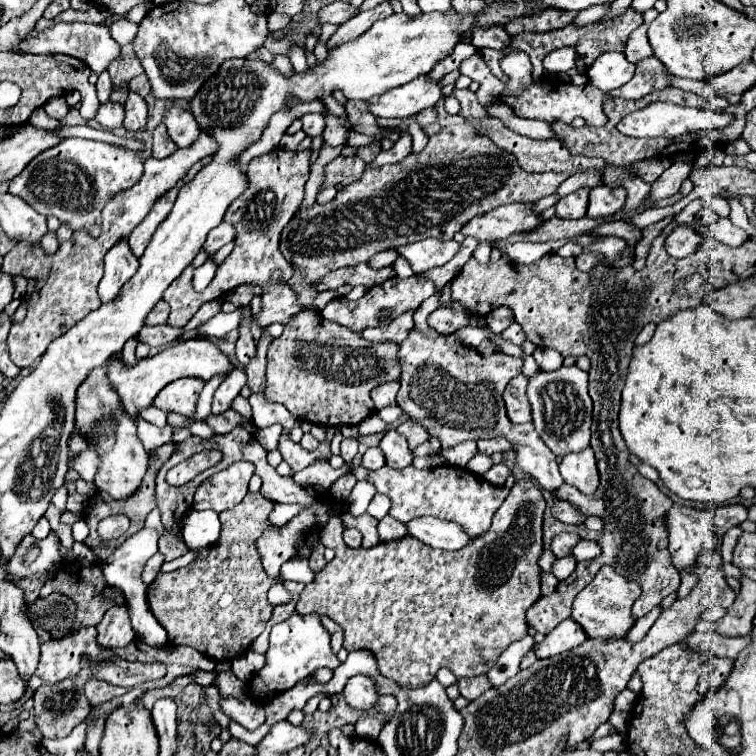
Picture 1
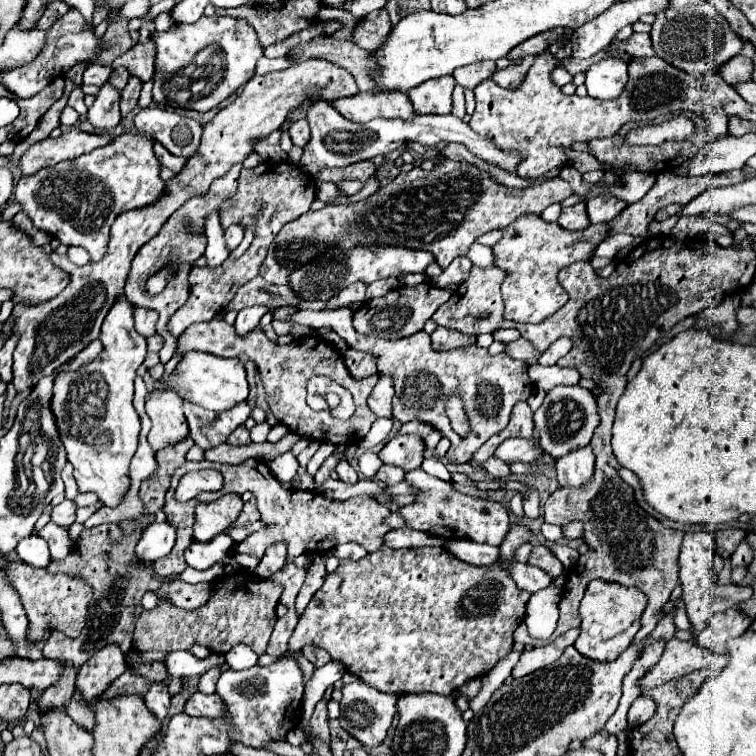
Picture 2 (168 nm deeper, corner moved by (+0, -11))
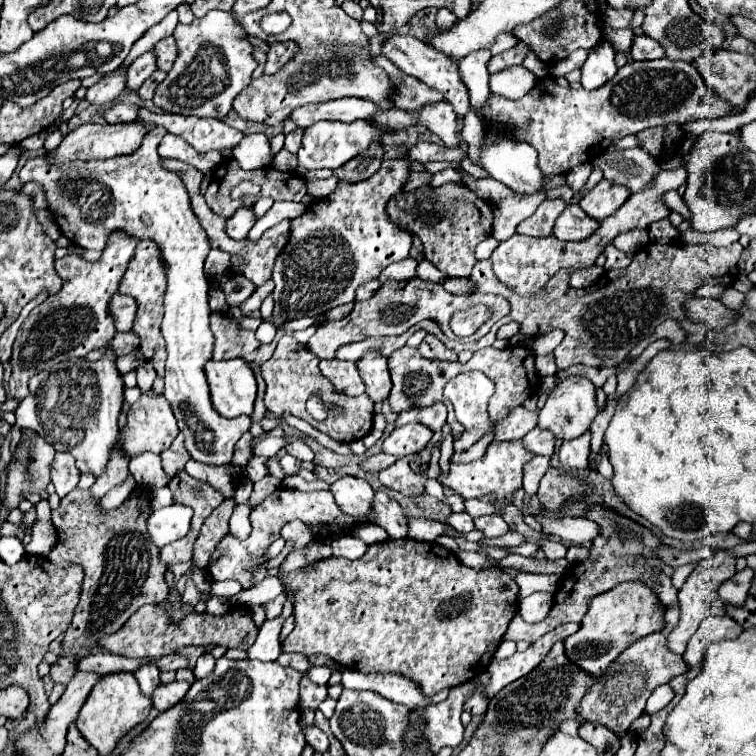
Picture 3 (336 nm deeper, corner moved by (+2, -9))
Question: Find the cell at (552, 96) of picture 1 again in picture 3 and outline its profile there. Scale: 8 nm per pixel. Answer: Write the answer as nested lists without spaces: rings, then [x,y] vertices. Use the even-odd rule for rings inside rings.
[[[662,57],[652,61],[632,61],[624,65],[622,69],[618,69],[612,81],[596,91],[576,91],[570,87],[560,87],[546,75],[544,79],[538,79],[532,91],[518,101],[510,101],[492,93],[488,101],[478,109],[478,117],[482,121],[496,121],[496,125],[508,125],[508,129],[524,129],[522,139],[534,145],[534,149],[538,151],[538,165],[548,175],[568,173],[572,167],[596,159],[600,151],[608,149],[616,139],[634,135],[642,129],[666,123],[714,119],[732,115],[734,111],[734,105],[728,105],[722,97],[712,95],[694,63],[670,61]]]

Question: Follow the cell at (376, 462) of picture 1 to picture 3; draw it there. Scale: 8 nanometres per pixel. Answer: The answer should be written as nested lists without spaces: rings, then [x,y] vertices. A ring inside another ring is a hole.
[[[400,459],[394,465],[390,465],[388,469],[380,471],[380,483],[390,489],[402,491],[404,495],[418,495],[424,489],[426,477],[420,475],[418,471],[414,471],[410,467],[408,459]]]

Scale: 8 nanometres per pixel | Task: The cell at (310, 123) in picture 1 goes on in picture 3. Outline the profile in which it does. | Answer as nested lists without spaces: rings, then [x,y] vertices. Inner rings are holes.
[[[294,129],[292,133],[288,133],[286,135],[286,149],[290,151],[290,153],[298,153],[298,149],[300,149],[300,141],[302,141],[302,129]]]

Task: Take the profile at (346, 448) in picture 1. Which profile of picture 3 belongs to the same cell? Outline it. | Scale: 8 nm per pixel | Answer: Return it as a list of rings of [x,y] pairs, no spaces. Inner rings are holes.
[[[344,475],[332,485],[332,493],[344,513],[354,515],[358,521],[366,523],[366,519],[362,517],[368,513],[374,497],[374,489],[366,479]]]

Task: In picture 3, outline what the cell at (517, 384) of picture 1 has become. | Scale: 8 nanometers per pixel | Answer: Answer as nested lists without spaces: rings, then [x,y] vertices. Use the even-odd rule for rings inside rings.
[[[516,407],[510,411],[510,415],[496,425],[496,437],[494,441],[518,441],[522,439],[530,429],[536,427],[536,413],[530,413],[524,407]]]

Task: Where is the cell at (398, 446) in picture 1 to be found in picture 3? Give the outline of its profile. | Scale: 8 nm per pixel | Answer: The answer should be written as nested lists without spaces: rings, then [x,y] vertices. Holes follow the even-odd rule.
[[[408,423],[400,429],[394,429],[382,445],[382,451],[394,455],[396,459],[406,459],[424,449],[432,439],[432,431],[420,423]]]

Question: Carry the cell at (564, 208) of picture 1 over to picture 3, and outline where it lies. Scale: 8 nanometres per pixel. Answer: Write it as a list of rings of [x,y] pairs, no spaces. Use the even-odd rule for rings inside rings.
[[[568,205],[560,217],[556,219],[554,225],[554,235],[562,241],[580,241],[586,239],[590,233],[594,233],[598,229],[598,221],[592,221],[592,217],[588,217],[580,205]]]

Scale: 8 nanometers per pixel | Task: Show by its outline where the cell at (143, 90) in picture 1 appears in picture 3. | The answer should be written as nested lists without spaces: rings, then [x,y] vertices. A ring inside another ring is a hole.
[[[156,71],[156,73],[152,73],[152,75],[142,83],[142,87],[138,89],[140,99],[142,99],[142,101],[150,101],[150,99],[152,99],[152,95],[154,95],[156,85],[158,85],[164,77],[166,77],[166,73],[164,73],[164,71]]]

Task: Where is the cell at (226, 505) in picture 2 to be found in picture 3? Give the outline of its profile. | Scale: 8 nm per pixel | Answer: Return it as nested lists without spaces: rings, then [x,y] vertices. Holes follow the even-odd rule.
[[[226,499],[220,507],[216,507],[208,515],[208,519],[204,521],[204,525],[200,529],[200,535],[198,535],[196,543],[194,543],[194,557],[192,557],[194,565],[198,565],[198,567],[208,565],[208,559],[210,559],[214,547],[228,533],[228,521],[232,517],[234,507],[236,507],[234,499]]]

